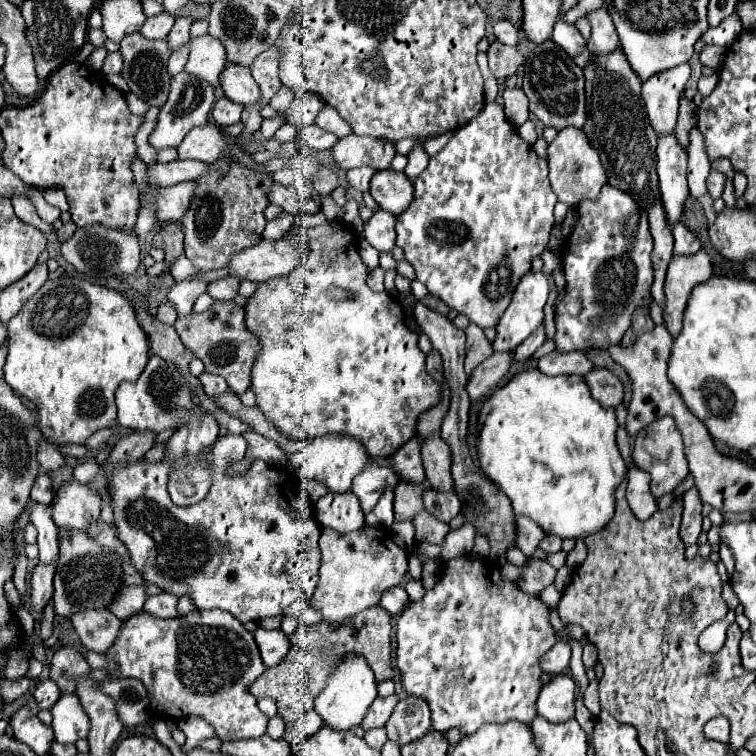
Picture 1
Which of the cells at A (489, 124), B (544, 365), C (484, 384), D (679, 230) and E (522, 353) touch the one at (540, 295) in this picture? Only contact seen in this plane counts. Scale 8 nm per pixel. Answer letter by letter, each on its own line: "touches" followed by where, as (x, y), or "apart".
A: touches (511, 299)
B: apart
C: touches (502, 351)
D: apart
E: touches (527, 337)

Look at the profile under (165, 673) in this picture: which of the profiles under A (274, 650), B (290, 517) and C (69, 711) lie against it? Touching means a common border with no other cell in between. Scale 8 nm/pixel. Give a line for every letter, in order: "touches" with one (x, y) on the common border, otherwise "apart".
A: touches (259, 651)
B: touches (223, 610)
C: apart

